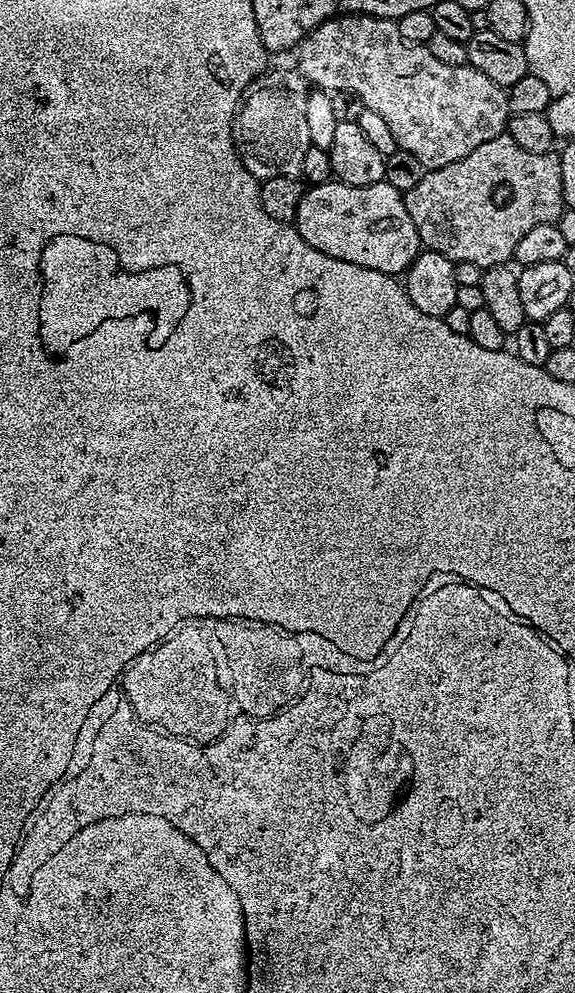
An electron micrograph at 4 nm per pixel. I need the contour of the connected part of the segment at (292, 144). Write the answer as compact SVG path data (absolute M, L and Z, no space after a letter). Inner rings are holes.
M269 71L252 80L246 90L240 96L240 104L236 107L236 117L232 120L232 141L236 147L236 153L246 166L248 173L258 182L270 178L282 178L283 176L300 176L302 157L306 150L312 147L310 142L310 130L306 126L306 102L308 92L302 85L287 84L278 73Z

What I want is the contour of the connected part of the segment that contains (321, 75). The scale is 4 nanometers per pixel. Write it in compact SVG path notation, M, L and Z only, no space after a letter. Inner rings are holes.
M341 14L322 22L309 32L298 45L300 72L317 89L329 94L353 92L362 98L365 108L374 110L390 125L397 149L409 151L418 158L426 170L450 166L458 158L466 158L470 150L478 150L482 142L505 135L508 126L508 93L498 87L482 70L474 70L471 64L446 66L438 62L426 44L406 42L398 31L395 20L363 14Z

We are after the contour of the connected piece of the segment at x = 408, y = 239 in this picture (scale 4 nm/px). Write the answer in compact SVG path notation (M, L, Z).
M333 178L326 184L313 184L305 191L302 202L298 202L294 227L304 241L314 246L314 250L322 250L322 254L330 254L330 258L354 262L354 266L378 270L387 276L399 277L407 272L414 258L422 251L418 230L410 214L406 214L403 195L385 182L370 186L350 186Z

